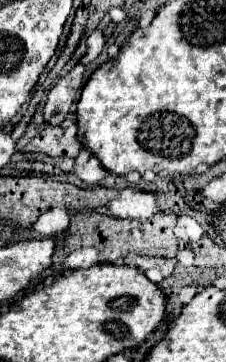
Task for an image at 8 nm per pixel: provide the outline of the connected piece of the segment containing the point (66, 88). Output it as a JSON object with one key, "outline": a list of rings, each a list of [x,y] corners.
{"outline":[[[76,65],[68,71],[48,93],[44,105],[44,121],[50,125],[60,125],[70,111],[70,105],[76,99],[76,93],[82,89],[84,81],[84,65]]]}

